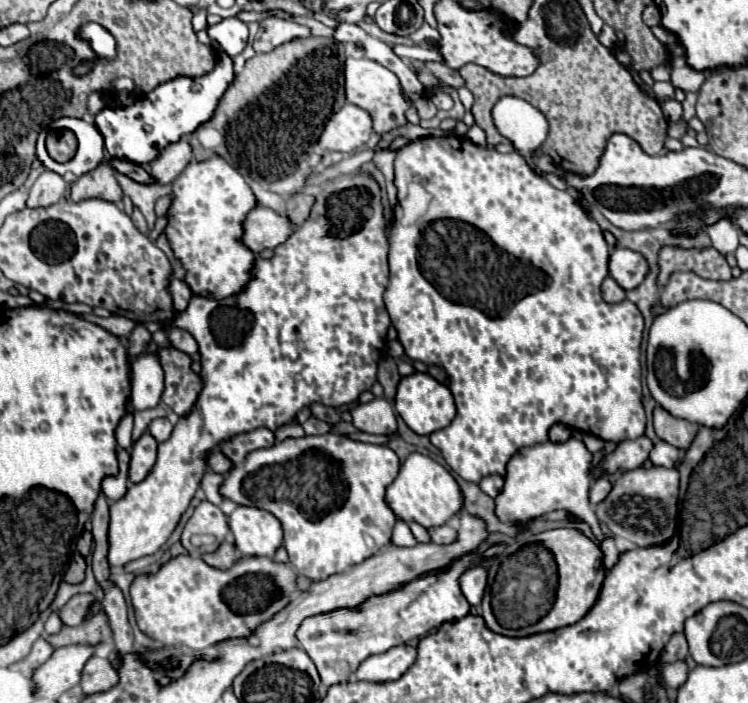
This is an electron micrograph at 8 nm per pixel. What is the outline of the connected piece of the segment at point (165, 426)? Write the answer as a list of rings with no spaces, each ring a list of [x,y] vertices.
[[[164,417],[164,419],[154,419],[154,421],[150,423],[148,431],[150,431],[150,435],[154,435],[154,439],[156,439],[158,443],[162,443],[162,441],[166,441],[166,439],[170,437],[170,433],[172,433],[172,423],[170,423],[166,417]]]

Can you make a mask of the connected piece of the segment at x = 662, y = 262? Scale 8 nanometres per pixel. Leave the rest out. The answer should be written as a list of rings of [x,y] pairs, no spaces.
[[[662,247],[658,251],[660,273],[656,285],[662,289],[670,275],[676,271],[692,271],[704,279],[730,279],[732,271],[726,259],[714,249],[682,249],[682,247]]]

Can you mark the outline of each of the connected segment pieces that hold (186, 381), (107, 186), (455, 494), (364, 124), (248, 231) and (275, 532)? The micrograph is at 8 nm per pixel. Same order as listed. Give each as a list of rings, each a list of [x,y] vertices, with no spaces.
[[[168,347],[168,349],[158,349],[158,355],[160,355],[160,363],[164,367],[164,373],[166,373],[166,389],[164,389],[164,395],[162,395],[162,401],[166,405],[170,405],[176,415],[188,415],[190,413],[190,407],[196,403],[198,399],[198,391],[202,389],[202,379],[190,369],[190,357],[174,347]]]
[[[102,161],[96,169],[92,169],[86,175],[80,175],[76,183],[72,183],[72,201],[98,197],[118,203],[122,199],[122,189],[114,175],[116,169],[108,161]]]
[[[412,453],[400,467],[398,477],[386,489],[386,503],[406,523],[420,523],[422,527],[438,527],[450,521],[462,509],[462,493],[454,477],[434,459],[422,453]]]
[[[346,103],[326,123],[320,135],[320,145],[328,151],[352,153],[358,147],[366,145],[372,133],[374,129],[372,129],[370,113],[352,103]]]
[[[254,207],[244,219],[242,243],[258,255],[262,249],[274,249],[278,243],[284,243],[290,231],[294,231],[294,225],[284,215],[272,209]]]
[[[240,505],[228,517],[228,525],[234,533],[236,547],[246,555],[268,555],[272,557],[282,545],[282,525],[266,509]]]

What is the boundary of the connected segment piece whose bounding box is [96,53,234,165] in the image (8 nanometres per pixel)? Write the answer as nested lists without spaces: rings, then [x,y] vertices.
[[[220,53],[214,71],[202,77],[202,91],[192,89],[194,79],[178,77],[178,79],[158,85],[154,91],[142,95],[130,107],[102,109],[96,115],[96,125],[104,137],[108,153],[116,159],[132,161],[136,165],[152,163],[166,145],[178,141],[180,137],[188,133],[194,133],[202,123],[206,123],[212,117],[220,97],[224,95],[232,79],[234,79],[232,59],[226,53]]]

